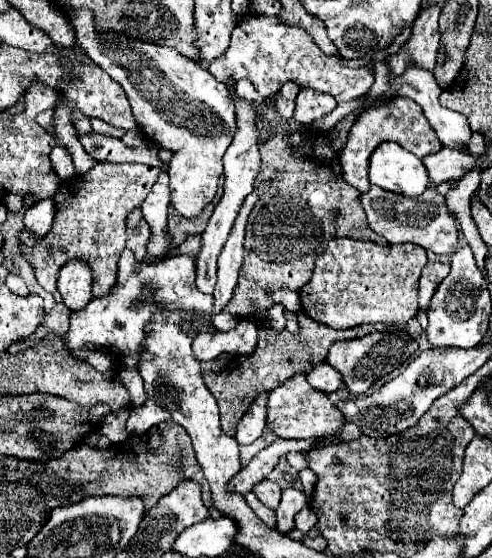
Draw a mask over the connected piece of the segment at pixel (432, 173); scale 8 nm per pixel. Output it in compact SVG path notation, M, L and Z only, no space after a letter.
M442 147L438 153L426 155L422 163L428 171L428 179L432 185L438 185L442 181L462 179L464 171L476 165L474 157L468 151L454 151L448 147Z

